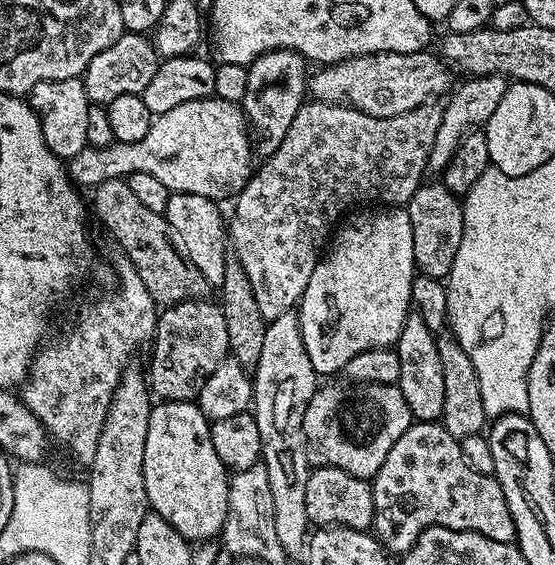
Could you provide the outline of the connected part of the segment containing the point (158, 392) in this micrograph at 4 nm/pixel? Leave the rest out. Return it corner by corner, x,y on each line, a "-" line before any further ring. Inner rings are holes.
206,298
190,299
174,303
171,307
164,307
158,312
155,320
155,338
150,344
151,371
149,369
150,393
156,400
168,403
169,401
185,401
186,403
198,400
201,385
209,381
209,373
221,365
221,361
228,358
229,329
225,329
225,317
218,302
207,303

